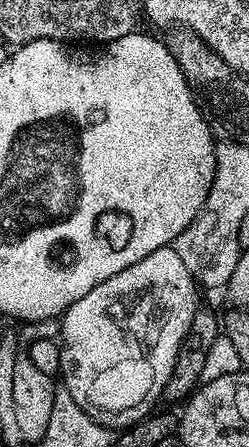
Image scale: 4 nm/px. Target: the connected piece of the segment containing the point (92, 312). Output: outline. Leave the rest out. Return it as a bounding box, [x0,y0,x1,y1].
[59,246,198,430]

